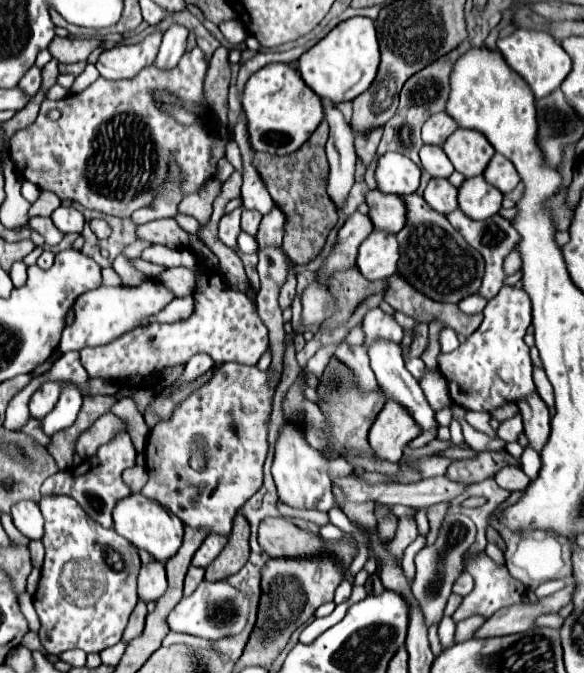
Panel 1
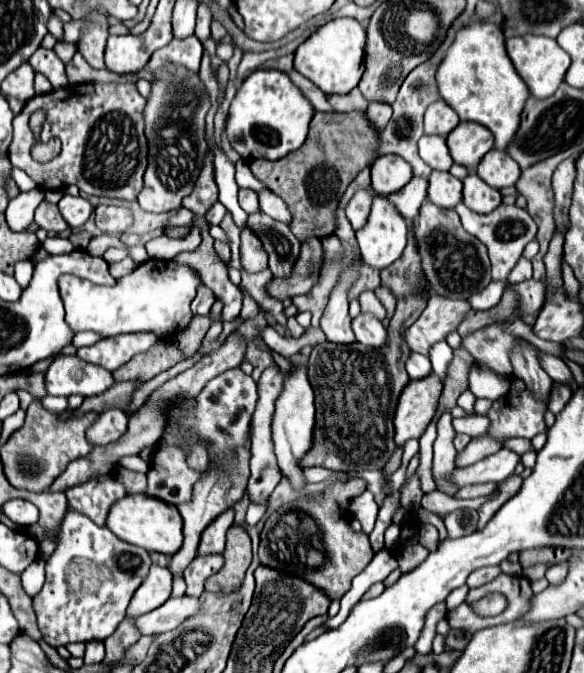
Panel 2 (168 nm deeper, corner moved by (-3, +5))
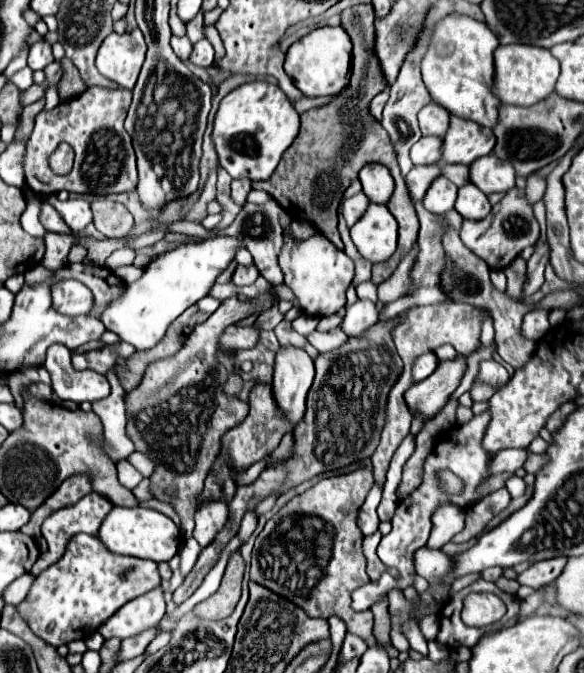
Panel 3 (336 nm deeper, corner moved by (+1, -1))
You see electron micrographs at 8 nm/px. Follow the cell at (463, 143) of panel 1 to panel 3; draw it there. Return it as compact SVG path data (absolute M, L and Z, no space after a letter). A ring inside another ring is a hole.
M450 117L450 129L444 135L442 145L442 159L446 163L456 165L470 165L478 157L488 155L494 149L494 133L478 123Z

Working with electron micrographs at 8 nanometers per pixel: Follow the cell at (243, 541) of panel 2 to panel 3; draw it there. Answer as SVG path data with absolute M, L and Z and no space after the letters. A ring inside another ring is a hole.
M234 551L228 559L222 583L214 595L200 601L194 607L194 613L204 619L224 619L230 615L240 599L242 591L242 575L244 575L244 559L240 551Z

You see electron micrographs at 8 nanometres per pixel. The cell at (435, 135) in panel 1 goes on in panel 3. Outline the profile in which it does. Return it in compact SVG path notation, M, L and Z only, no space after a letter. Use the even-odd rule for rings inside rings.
M432 101L418 113L418 121L420 121L422 135L444 137L448 131L448 125L450 125L450 115L444 107L440 107L438 103Z

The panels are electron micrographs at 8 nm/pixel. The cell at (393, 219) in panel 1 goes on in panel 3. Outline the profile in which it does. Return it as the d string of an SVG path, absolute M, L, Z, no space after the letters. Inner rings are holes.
M430 165L430 167L412 167L412 171L406 175L406 185L408 185L408 193L412 197L414 203L422 201L426 189L430 187L430 183L440 175L440 165Z

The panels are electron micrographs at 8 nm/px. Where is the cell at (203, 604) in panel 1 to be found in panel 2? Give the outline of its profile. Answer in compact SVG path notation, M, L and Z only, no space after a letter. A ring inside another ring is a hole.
M170 597L158 609L136 619L136 629L140 635L160 635L176 629L184 619L196 615L200 609L200 599L196 597Z

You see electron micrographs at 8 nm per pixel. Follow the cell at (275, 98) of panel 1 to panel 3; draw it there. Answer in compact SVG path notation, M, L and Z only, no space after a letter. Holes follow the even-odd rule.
M266 81L244 83L232 89L220 103L214 119L214 147L220 165L234 179L270 179L284 151L294 143L300 131L300 115L278 85Z

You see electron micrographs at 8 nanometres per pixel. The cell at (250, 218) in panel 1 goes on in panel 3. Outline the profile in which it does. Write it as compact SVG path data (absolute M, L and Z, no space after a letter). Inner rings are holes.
M234 179L232 181L232 199L234 199L234 203L238 203L240 207L244 207L244 203L246 203L246 197L248 197L248 193L250 193L250 181L248 179Z

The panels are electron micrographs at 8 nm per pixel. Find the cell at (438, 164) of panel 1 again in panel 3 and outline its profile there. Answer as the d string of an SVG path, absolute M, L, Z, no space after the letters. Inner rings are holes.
M422 137L410 149L410 159L414 165L432 165L438 163L442 157L442 139L440 137Z

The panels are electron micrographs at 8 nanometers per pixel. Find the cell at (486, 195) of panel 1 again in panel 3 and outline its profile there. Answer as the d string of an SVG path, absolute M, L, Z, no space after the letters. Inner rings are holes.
M466 183L464 187L458 189L458 199L456 199L456 211L464 217L464 219L482 219L490 213L492 205L488 201L488 197L472 183Z

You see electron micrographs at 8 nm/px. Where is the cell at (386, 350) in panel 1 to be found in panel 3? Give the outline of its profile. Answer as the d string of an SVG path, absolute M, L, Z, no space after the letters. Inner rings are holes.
M358 299L352 307L346 309L346 315L342 321L342 331L348 337L362 337L376 323L378 323L378 311L376 311L374 303Z

